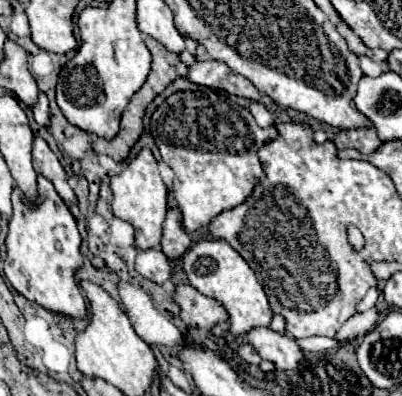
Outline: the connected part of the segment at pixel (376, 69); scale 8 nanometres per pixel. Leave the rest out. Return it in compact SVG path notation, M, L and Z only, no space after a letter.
M360 57L360 67L364 71L364 75L380 75L384 73L384 67L376 61L372 61L370 57Z

